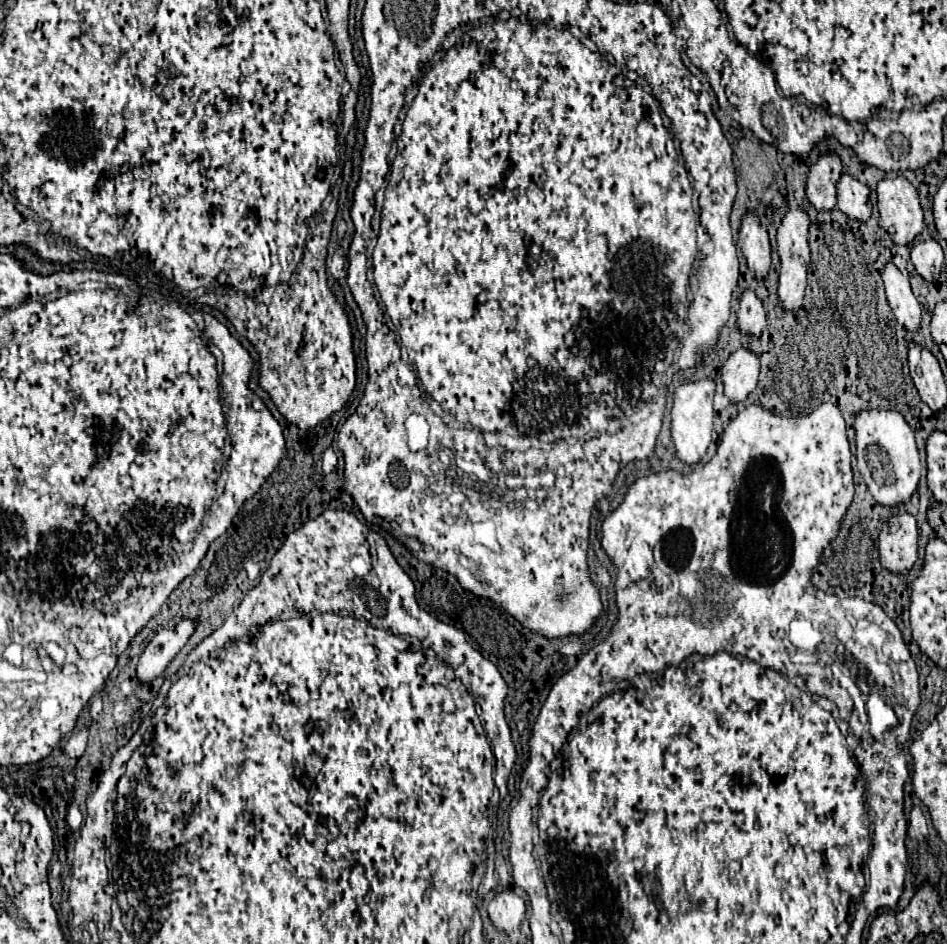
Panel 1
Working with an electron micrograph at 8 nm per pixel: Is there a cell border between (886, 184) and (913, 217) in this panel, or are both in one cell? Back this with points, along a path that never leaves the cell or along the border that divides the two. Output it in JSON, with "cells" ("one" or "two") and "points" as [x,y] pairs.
{"cells":"one","points":[[887,204]]}

